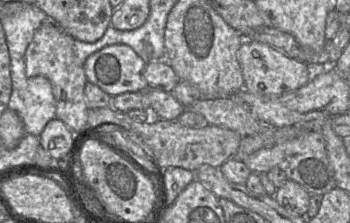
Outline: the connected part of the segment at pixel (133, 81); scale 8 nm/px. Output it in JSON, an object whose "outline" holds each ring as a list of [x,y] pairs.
{"outline":[[[124,44],[105,46],[84,62],[87,81],[110,96],[145,92],[148,89],[143,77],[145,67],[143,59]]]}

